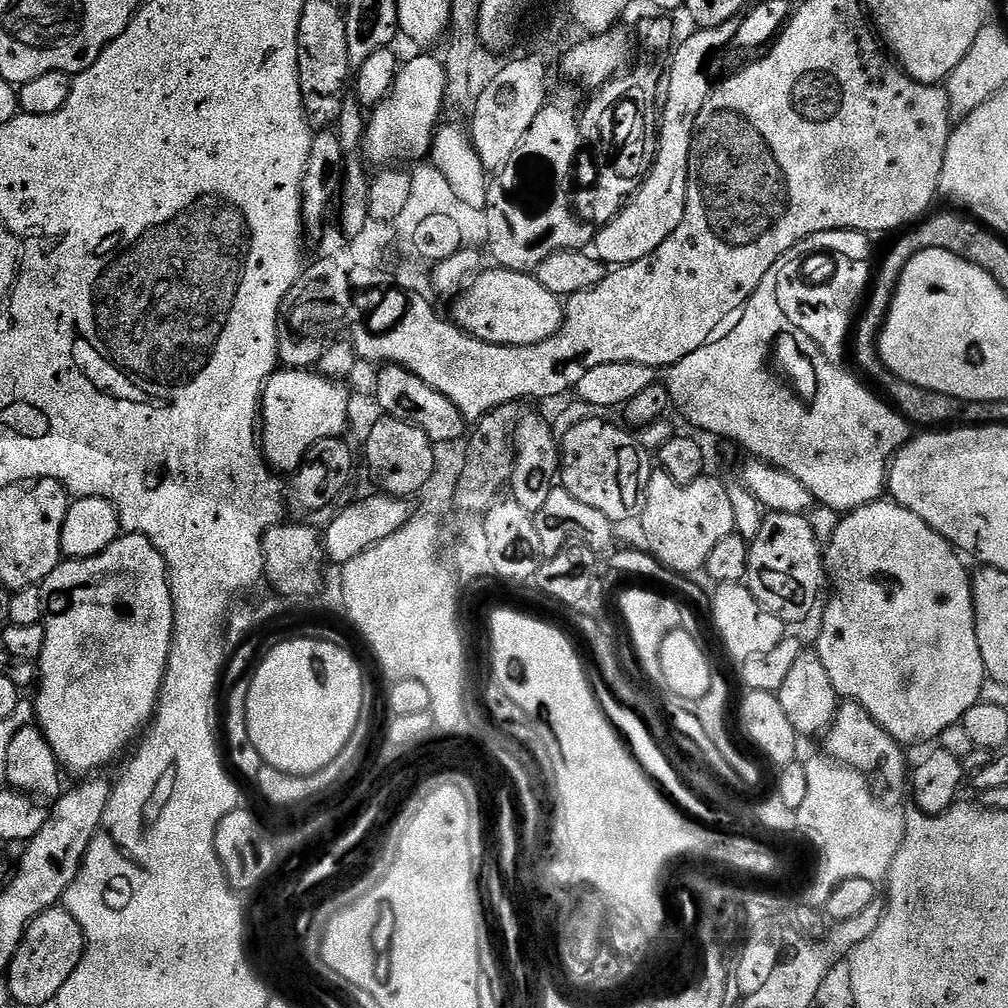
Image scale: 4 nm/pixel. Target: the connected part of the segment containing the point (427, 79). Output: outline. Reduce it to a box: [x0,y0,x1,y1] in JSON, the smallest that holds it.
[362,56,446,170]

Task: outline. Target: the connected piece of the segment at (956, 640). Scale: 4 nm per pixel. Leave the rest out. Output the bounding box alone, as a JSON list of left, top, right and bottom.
[814,502,986,746]

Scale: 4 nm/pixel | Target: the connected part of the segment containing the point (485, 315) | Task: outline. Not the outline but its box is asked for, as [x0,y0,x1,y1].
[454,266,564,346]

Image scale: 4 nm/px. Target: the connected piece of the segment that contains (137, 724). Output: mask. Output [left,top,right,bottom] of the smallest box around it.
[34,534,172,774]

